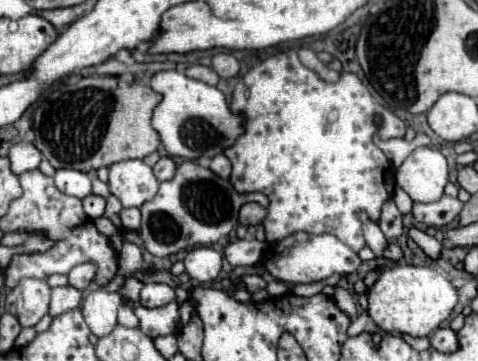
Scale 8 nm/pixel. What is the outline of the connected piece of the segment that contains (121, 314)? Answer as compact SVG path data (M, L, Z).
M124 299L124 303L118 309L118 323L124 327L136 327L136 313L128 299Z

